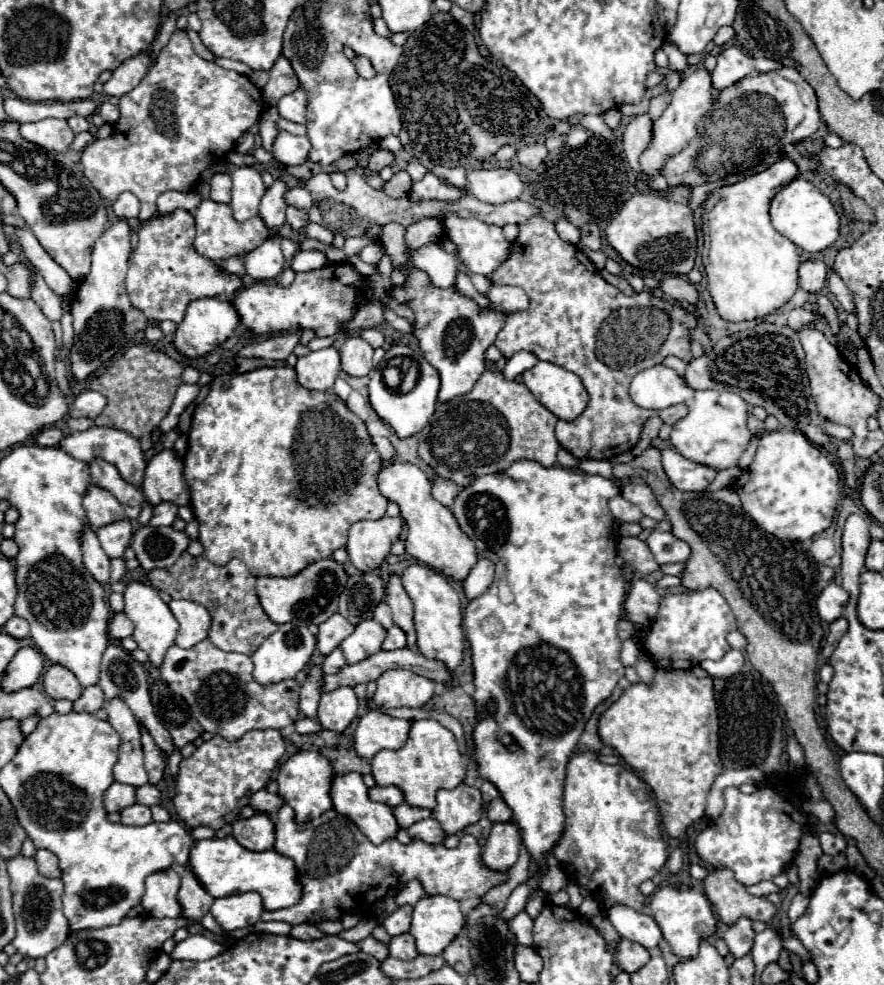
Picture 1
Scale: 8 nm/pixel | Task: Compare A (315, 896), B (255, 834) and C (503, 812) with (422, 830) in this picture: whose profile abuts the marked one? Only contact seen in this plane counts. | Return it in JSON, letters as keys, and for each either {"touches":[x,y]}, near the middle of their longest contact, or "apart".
{"A":{"touches":[427,842]},"B":"apart","C":"apart"}

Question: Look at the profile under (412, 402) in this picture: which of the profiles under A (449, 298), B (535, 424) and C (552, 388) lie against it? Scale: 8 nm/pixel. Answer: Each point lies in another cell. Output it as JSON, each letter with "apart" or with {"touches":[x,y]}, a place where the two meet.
{"A":{"touches":[437,372]},"B":{"touches":[428,420]},"C":"apart"}

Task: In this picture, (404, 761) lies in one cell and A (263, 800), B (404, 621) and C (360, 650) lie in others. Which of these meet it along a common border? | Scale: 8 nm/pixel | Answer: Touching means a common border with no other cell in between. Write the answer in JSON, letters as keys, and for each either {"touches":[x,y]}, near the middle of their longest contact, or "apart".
{"A":"apart","B":"apart","C":"apart"}

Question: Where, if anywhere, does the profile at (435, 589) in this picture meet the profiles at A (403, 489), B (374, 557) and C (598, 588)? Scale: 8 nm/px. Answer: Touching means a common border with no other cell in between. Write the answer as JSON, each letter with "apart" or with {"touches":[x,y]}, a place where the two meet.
{"A":{"touches":[434,570]},"B":"apart","C":{"touches":[463,628]}}

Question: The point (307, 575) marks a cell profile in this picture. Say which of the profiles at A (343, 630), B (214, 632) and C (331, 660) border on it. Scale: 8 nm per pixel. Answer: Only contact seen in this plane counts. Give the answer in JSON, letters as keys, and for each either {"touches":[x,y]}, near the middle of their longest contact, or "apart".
{"A":{"touches":[326,618]},"B":{"touches":[262,606]},"C":"apart"}

